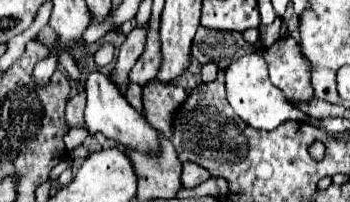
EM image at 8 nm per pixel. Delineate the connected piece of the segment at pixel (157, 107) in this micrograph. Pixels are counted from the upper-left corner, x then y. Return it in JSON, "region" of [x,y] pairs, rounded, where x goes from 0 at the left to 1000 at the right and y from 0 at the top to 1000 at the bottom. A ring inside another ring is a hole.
{"region":[[[437,391],[431,411],[409,421],[409,530],[420,589],[477,668],[489,639],[489,569],[511,510],[523,510],[529,441],[506,411],[460,411]]]}

